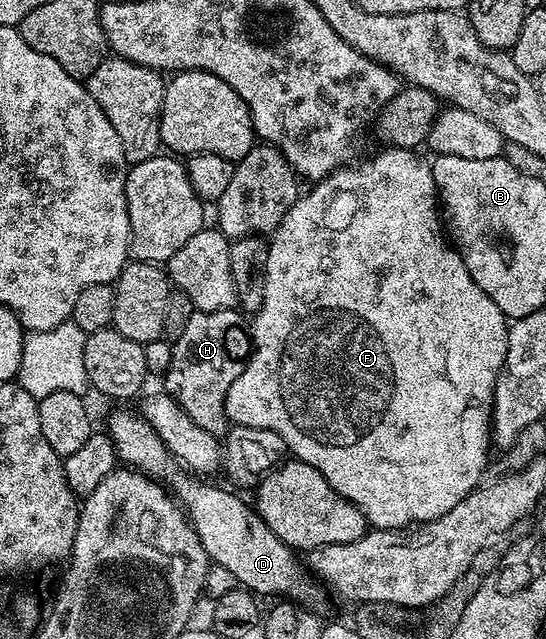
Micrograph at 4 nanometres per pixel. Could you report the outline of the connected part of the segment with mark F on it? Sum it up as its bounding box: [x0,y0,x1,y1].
[226,147,508,531]

